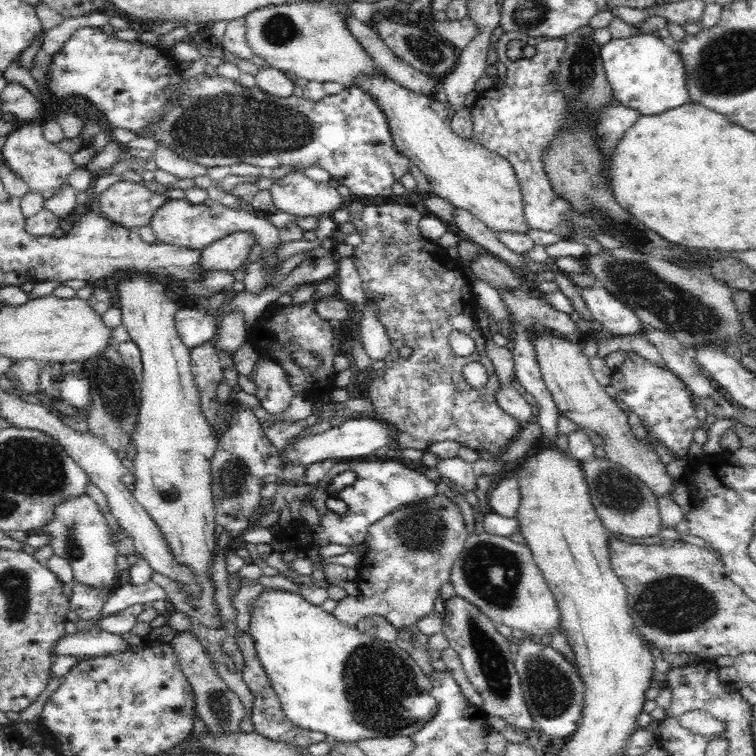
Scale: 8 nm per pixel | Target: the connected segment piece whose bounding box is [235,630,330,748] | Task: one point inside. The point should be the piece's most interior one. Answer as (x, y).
(268, 718)

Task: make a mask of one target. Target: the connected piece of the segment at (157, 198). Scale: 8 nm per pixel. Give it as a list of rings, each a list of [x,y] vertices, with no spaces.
[[[118,181],[99,198],[100,210],[106,218],[120,226],[137,231],[151,221],[153,214],[169,199],[151,192],[143,183]]]

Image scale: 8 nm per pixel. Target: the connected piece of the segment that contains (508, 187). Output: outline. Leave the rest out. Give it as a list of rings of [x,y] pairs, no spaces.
[[[360,76],[356,87],[376,98],[380,109],[388,119],[392,140],[396,149],[402,151],[426,176],[431,194],[452,203],[455,208],[468,210],[493,232],[526,234],[530,225],[524,217],[524,202],[515,170],[499,154],[476,145],[471,138],[459,138],[453,134],[450,124],[445,123],[430,104],[434,98],[412,92],[400,86],[388,76]]]

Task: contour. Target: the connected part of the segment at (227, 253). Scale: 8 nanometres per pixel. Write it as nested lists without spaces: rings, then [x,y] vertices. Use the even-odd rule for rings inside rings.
[[[236,231],[210,246],[200,250],[198,273],[204,271],[230,271],[245,266],[244,262],[252,246],[256,243],[255,236],[248,231]]]

